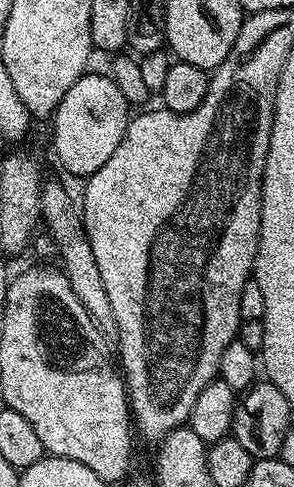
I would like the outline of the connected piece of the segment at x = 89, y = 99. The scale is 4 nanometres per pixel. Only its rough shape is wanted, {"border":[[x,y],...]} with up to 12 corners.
{"border":[[111,75],[78,78],[52,144],[72,176],[106,166],[130,105]]}

